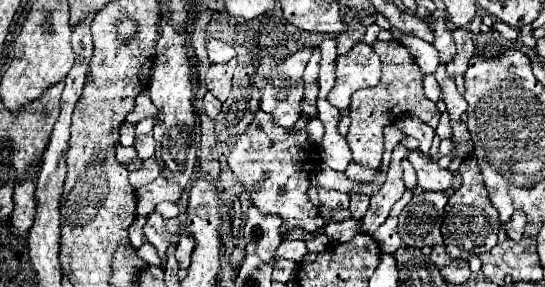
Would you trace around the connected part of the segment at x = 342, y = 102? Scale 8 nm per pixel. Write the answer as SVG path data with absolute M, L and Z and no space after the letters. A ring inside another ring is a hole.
M358 43L352 47L350 53L340 55L336 63L338 81L336 87L330 91L328 101L338 109L350 107L350 97L358 89L376 87L380 81L380 59L374 49L366 43Z

